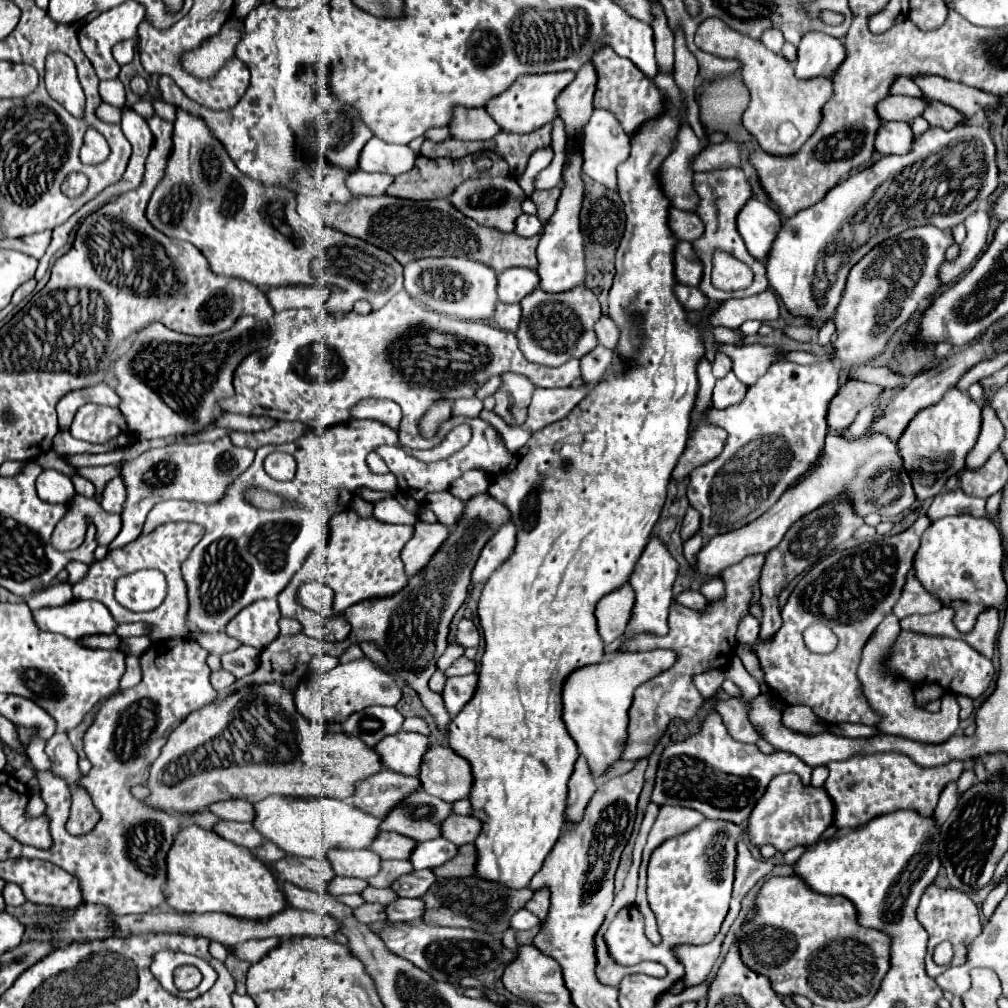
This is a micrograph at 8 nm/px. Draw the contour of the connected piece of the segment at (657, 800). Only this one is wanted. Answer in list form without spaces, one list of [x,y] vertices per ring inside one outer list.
[[[712,712],[702,720],[700,730],[688,736],[688,740],[664,748],[656,770],[652,802],[658,806],[674,804],[694,808],[706,818],[734,822],[742,828],[752,812],[752,804],[764,794],[768,782],[782,772],[794,772],[800,776],[802,784],[810,784],[812,768],[808,768],[798,756],[790,752],[762,754],[754,744],[734,744],[722,718]]]

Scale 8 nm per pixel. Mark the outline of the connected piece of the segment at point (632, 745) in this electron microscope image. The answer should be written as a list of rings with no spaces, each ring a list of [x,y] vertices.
[[[754,554],[750,558],[744,558],[742,562],[728,566],[720,576],[726,584],[726,598],[720,602],[710,602],[706,612],[690,610],[682,604],[670,606],[670,632],[668,636],[654,636],[654,634],[640,634],[636,638],[629,639],[621,646],[620,651],[644,652],[648,650],[664,648],[678,652],[678,662],[656,676],[656,680],[646,682],[646,686],[640,686],[634,692],[634,702],[630,706],[630,724],[628,724],[628,742],[624,746],[624,754],[620,760],[638,760],[648,756],[656,742],[666,732],[666,726],[672,718],[684,718],[690,720],[696,710],[702,704],[702,696],[692,684],[692,676],[712,670],[712,668],[724,668],[728,660],[736,652],[736,626],[740,618],[748,612],[750,598],[752,598],[752,586],[760,578],[760,568],[764,564],[764,554]]]

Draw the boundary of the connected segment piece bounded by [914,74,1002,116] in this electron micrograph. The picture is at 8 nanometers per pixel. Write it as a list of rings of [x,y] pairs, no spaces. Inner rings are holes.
[[[920,74],[920,78],[914,78],[914,84],[922,90],[926,98],[940,100],[942,104],[948,104],[956,110],[960,110],[966,116],[972,116],[980,108],[996,108],[1002,100],[986,94],[982,90],[958,84],[958,82],[948,82],[944,78],[936,78],[934,74]]]

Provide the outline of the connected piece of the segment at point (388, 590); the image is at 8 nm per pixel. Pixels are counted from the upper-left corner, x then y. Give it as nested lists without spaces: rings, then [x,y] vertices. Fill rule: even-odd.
[[[344,510],[332,516],[330,520],[330,538],[324,550],[316,548],[310,558],[306,558],[304,566],[294,574],[292,582],[278,594],[278,606],[282,616],[296,618],[304,634],[312,638],[322,638],[330,642],[340,642],[346,638],[346,622],[344,622],[344,610],[360,600],[368,598],[380,598],[380,596],[392,596],[400,592],[408,576],[404,570],[404,564],[400,558],[402,546],[410,540],[413,534],[413,527],[404,524],[390,524],[376,520],[374,516],[362,518],[354,510]],[[304,582],[324,582],[334,590],[334,604],[332,610],[336,616],[322,618],[314,610],[304,610],[300,602],[296,602],[296,590]]]

